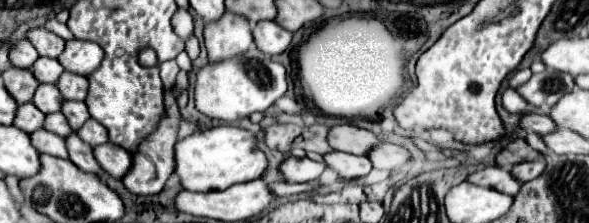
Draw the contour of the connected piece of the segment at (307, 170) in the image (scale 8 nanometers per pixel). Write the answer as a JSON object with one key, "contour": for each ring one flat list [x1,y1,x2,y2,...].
{"contour":[[289,156,287,160,283,160,283,164,279,164,279,172,285,182,313,182,321,176,323,170,323,162,313,162,309,158,295,156]]}

